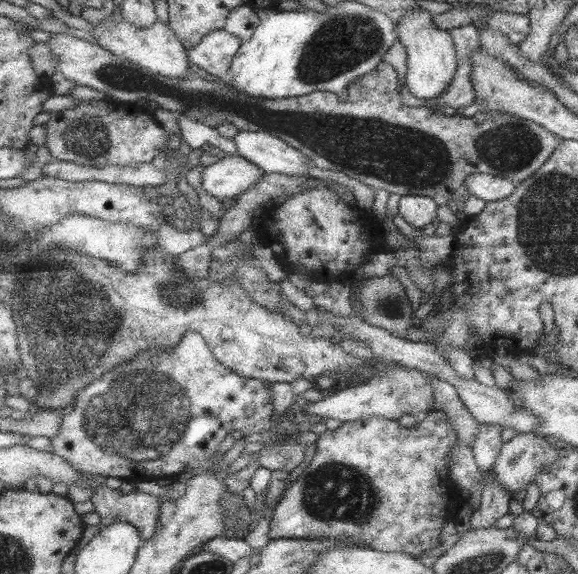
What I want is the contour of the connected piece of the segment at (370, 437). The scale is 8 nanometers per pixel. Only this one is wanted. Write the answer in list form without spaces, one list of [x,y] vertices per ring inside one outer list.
[[[429,411],[425,419],[411,428],[401,427],[397,421],[387,417],[369,417],[369,420],[345,422],[337,430],[327,430],[317,441],[317,452],[307,468],[294,476],[291,486],[285,490],[283,498],[279,501],[273,512],[270,524],[270,540],[277,539],[333,539],[339,541],[353,541],[356,546],[381,550],[382,552],[405,552],[418,556],[425,550],[438,547],[440,544],[440,530],[445,525],[445,520],[456,522],[455,515],[458,509],[466,503],[466,498],[461,496],[451,480],[449,480],[448,451],[458,443],[456,434],[448,423],[447,417],[439,411]]]

